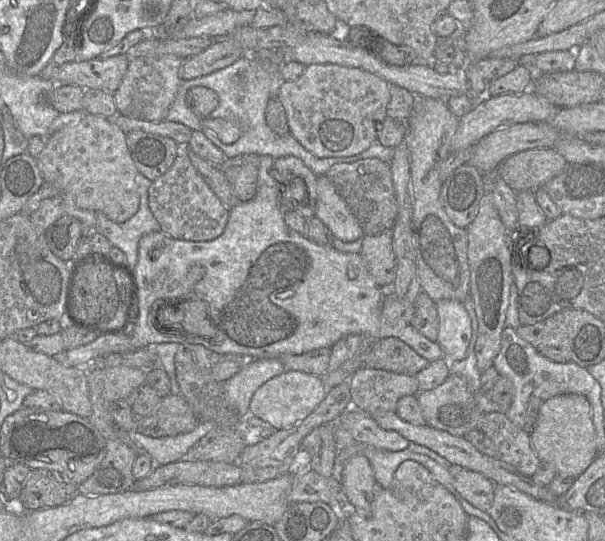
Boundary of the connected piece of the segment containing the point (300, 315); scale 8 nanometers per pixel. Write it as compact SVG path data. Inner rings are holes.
M260 155L260 166L255 196L246 202L236 202L230 208L226 227L223 233L217 238L205 241L191 241L174 238L163 231L159 231L148 233L140 239L138 244L138 259L136 266L134 267L138 287L138 304L137 307L135 305L132 308L132 316L135 316L137 312L137 318L132 329L130 329L126 334L138 339L142 343L142 347L158 343L201 344L221 355L241 354L250 358L278 358L279 356L286 354L302 354L319 348L331 348L339 339L346 335L360 334L364 339L380 339L385 337L399 338L429 362L445 357L444 351L437 341L433 342L429 340L418 332L412 325L408 324L404 327L389 326L381 320L381 310L385 296L382 288L375 282L360 253L341 252L333 246L320 245L312 241L308 236L291 229L285 223L285 210L280 201L280 189L273 176L274 159L275 158L268 155ZM179 297L185 298L185 303L187 304L188 302L188 309L192 314L197 306L205 306L205 312L207 315L206 325L203 327L200 325L198 330L190 331L186 327L179 328L178 326L171 325L171 321L165 321L164 324L168 325L169 333L182 334L183 338L168 337L157 328L155 315L159 315L160 319L160 304L163 303L163 300Z

